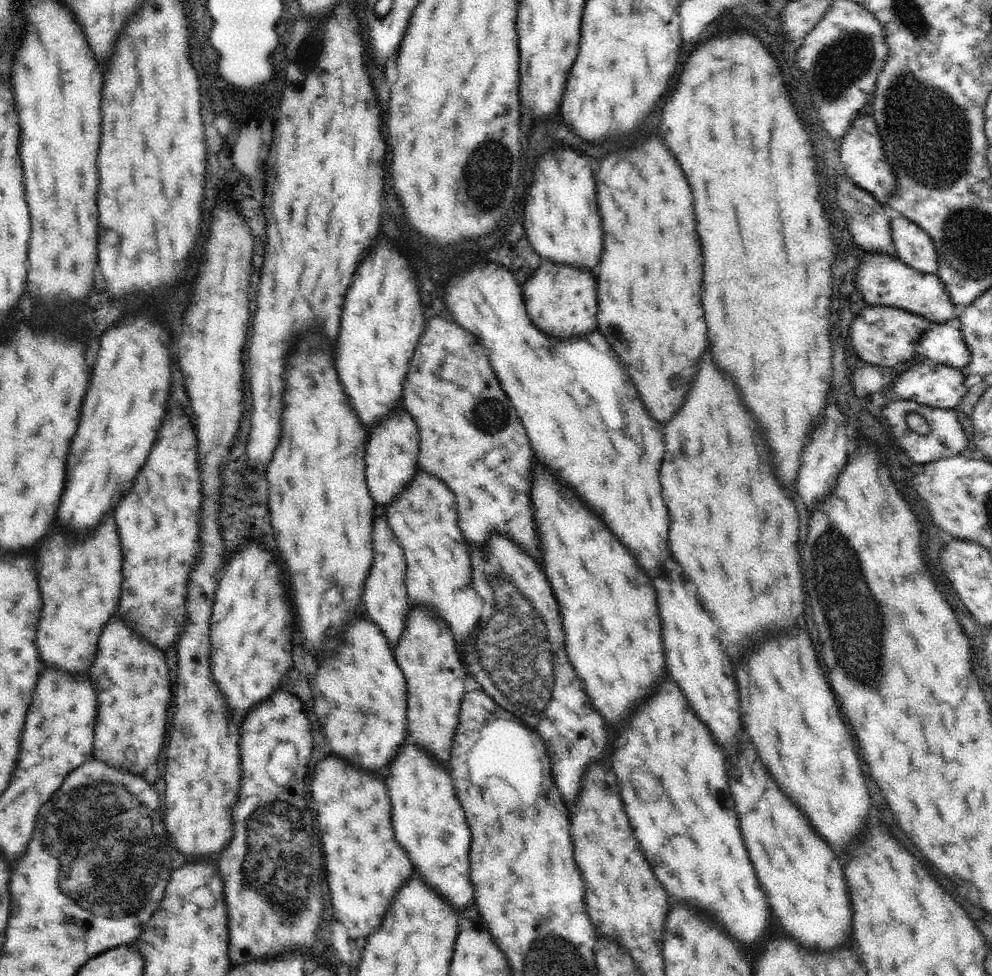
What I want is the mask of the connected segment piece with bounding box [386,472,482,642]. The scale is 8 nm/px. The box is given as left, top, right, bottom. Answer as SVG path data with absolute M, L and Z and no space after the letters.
M418 472L410 480L408 492L402 492L386 510L388 524L398 536L406 556L406 588L411 605L432 606L454 630L456 642L462 642L466 634L480 620L480 596L472 590L472 564L470 550L458 528L456 500L442 480Z

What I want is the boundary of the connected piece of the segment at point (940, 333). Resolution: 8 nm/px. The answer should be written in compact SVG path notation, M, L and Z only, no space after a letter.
M948 323L934 324L933 330L926 331L921 336L916 354L918 358L923 354L926 359L961 371L971 360L961 331L948 326Z

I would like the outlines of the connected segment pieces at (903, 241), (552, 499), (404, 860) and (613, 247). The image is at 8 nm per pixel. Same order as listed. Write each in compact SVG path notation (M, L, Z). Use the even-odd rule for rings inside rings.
M892 214L891 237L897 258L913 269L936 275L938 253L932 239L924 230L905 216Z
M534 462L532 480L532 504L536 510L536 534L540 536L540 552L544 572L552 584L554 596L562 606L562 620L566 632L566 650L576 668L578 676L586 684L586 692L598 712L612 724L620 726L630 716L636 704L650 696L656 680L664 674L664 652L662 652L662 622L656 606L656 592L650 578L642 568L636 566L634 556L612 536L612 530L604 526L600 516L576 496L576 492L564 488L552 472L540 462Z
M330 754L322 762L318 762L316 772L312 776L310 784L310 796L316 804L316 818L320 824L322 834L322 848L326 858L326 876L334 906L334 918L344 924L350 938L366 938L382 924L382 916L392 904L392 898L396 890L412 876L412 864L408 852L400 848L400 844L394 838L392 828L392 814L390 814L390 798L386 794L386 782L384 778L376 776L374 772L364 772L362 768L356 768L348 764L346 760L340 760L340 756Z
M652 136L652 138L644 140L644 142L640 142L638 146L632 146L632 148L626 148L626 150L614 150L606 158L602 158L600 162L606 162L608 168L602 168L602 178L596 184L598 186L596 202L598 202L598 210L600 210L600 216L602 216L602 228L604 228L604 252L602 252L602 260L600 260L600 266L598 266L598 330L606 336L606 340L612 344L616 354L620 354L620 358L624 360L624 364L628 368L628 374L632 376L632 382L638 386L640 398L646 402L646 408L650 410L650 416L664 424L684 404L684 396L690 390L690 384L692 384L694 374L696 374L696 362L700 360L702 352L708 348L704 310L702 310L702 304L700 304L700 300L702 300L702 246L700 246L700 238L696 242L694 198L692 198L690 184L688 184L688 180L686 180L686 176L684 176L684 172L680 168L680 162L660 142L658 136ZM616 170L632 170L630 186L628 186L628 190L620 190L616 186L610 186L610 194L608 194L608 184L606 184L608 176L606 176L606 172L616 172Z

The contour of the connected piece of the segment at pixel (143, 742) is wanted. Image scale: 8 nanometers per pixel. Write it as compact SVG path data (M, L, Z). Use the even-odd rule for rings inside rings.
M112 616L100 636L90 680L94 690L98 690L94 756L110 766L146 774L162 750L168 720L166 710L172 702L164 652L128 628L122 616Z

